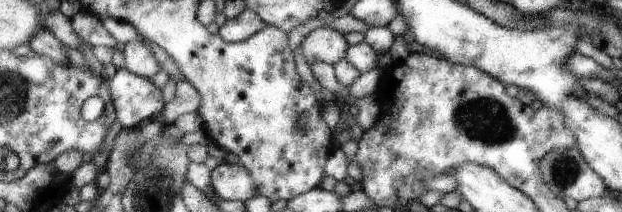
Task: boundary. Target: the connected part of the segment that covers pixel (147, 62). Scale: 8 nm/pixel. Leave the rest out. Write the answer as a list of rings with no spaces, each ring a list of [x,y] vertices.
[[[142,40],[128,42],[122,52],[126,70],[134,75],[152,80],[153,76],[162,69],[154,52]]]

